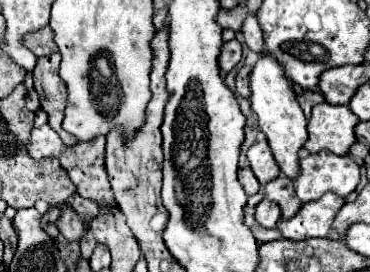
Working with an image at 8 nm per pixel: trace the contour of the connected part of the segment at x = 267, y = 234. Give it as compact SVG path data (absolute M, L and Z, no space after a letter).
M246 213L246 225L250 227L250 231L254 233L254 237L260 241L260 243L268 243L268 241L274 241L274 239L280 239L280 231L274 227L274 229L264 229L256 223L254 215L252 213Z

